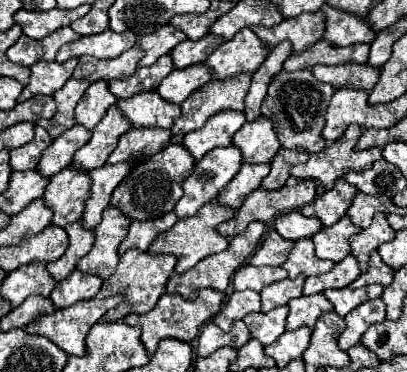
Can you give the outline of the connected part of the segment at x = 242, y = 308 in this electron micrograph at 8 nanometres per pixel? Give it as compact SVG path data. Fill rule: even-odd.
M254 290L234 292L218 316L214 316L214 324L226 332L234 320L242 320L250 312L260 312L260 294Z

